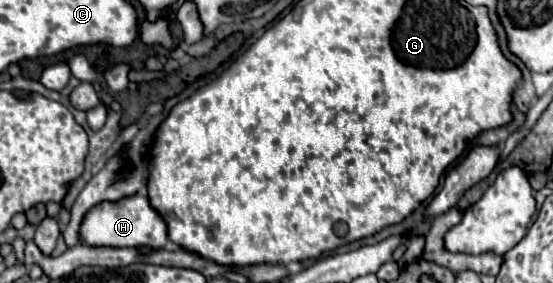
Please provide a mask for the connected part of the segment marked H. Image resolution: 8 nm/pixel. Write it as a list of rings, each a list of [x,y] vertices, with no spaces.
[[[146,194],[120,198],[118,202],[100,202],[84,216],[80,224],[80,242],[86,246],[112,246],[112,248],[168,248],[168,232],[164,220],[148,204]]]

